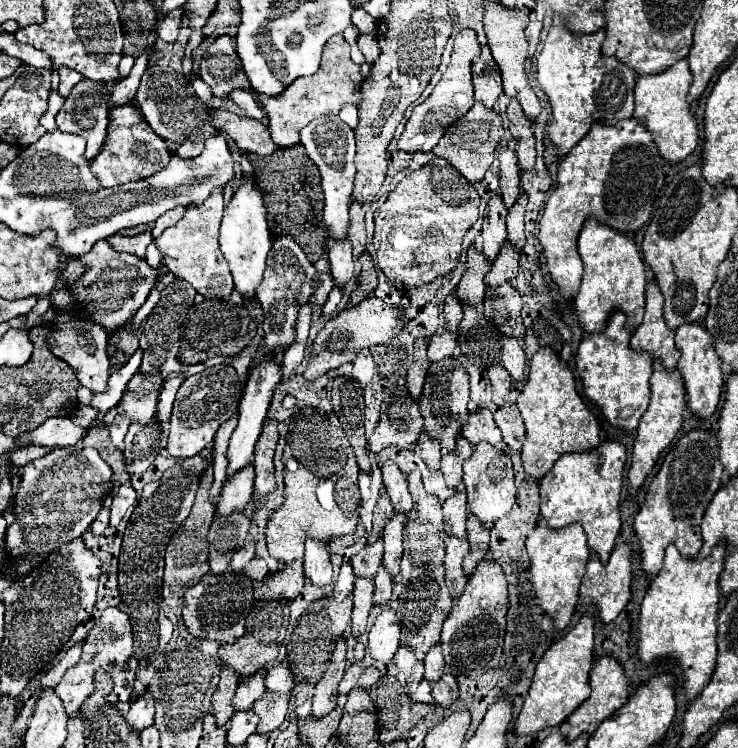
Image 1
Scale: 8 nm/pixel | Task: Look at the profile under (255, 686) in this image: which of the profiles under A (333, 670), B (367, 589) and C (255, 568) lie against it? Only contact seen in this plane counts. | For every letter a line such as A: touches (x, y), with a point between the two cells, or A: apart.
A: apart
B: apart
C: apart

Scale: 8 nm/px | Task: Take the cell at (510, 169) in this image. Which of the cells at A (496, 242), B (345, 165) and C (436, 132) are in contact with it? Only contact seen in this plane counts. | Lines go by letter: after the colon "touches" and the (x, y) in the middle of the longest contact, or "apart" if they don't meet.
A: touches (504, 203)
B: apart
C: apart

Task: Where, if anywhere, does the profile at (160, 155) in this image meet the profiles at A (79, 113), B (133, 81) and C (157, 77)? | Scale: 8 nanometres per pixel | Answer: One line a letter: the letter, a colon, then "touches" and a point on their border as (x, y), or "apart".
A: touches (106, 134)
B: touches (119, 106)
C: touches (151, 127)

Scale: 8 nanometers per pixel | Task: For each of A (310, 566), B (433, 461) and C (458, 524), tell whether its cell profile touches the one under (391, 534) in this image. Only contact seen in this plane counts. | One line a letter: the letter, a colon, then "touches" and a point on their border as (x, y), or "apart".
A: apart
B: apart
C: apart

